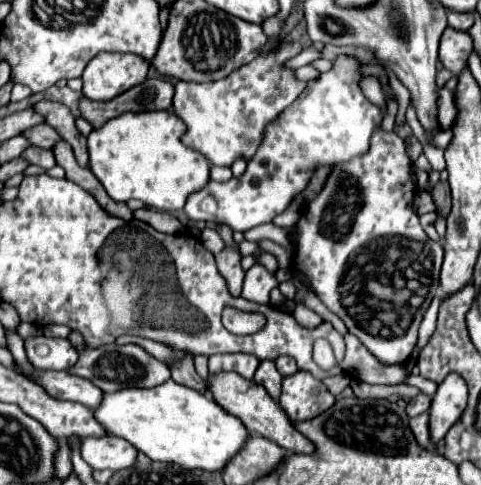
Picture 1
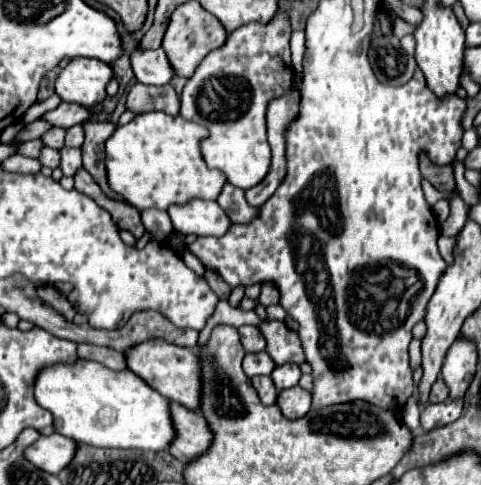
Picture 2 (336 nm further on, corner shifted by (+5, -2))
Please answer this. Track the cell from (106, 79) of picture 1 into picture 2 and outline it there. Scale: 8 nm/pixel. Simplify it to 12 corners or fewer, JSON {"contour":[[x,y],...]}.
{"contour":[[76,57],[60,71],[62,101],[92,107],[106,99],[114,71]]}

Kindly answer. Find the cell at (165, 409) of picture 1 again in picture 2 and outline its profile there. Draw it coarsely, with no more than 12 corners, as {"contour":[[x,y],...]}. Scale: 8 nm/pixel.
{"contour":[[96,361],[38,373],[56,433],[166,451],[170,401]]}

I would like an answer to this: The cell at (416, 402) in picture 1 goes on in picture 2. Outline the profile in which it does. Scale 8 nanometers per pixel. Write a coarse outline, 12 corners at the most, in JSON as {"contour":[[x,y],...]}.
{"contour":[[442,377],[434,381],[428,403],[448,399],[448,387]]}

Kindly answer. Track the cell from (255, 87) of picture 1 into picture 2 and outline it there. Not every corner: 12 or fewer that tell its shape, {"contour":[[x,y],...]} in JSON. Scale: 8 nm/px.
{"contour":[[290,23],[206,55],[180,115],[240,189],[270,167],[266,105],[290,91]]}

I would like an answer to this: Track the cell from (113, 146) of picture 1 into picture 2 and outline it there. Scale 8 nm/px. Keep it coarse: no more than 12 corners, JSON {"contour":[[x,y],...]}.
{"contour":[[162,111],[106,141],[112,191],[138,211],[216,199],[206,129]]}

